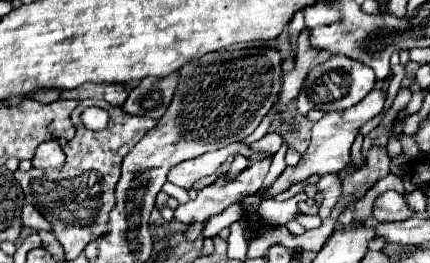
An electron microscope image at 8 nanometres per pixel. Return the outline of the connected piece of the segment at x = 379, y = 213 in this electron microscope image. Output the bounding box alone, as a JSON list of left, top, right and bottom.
[372,191,414,223]

